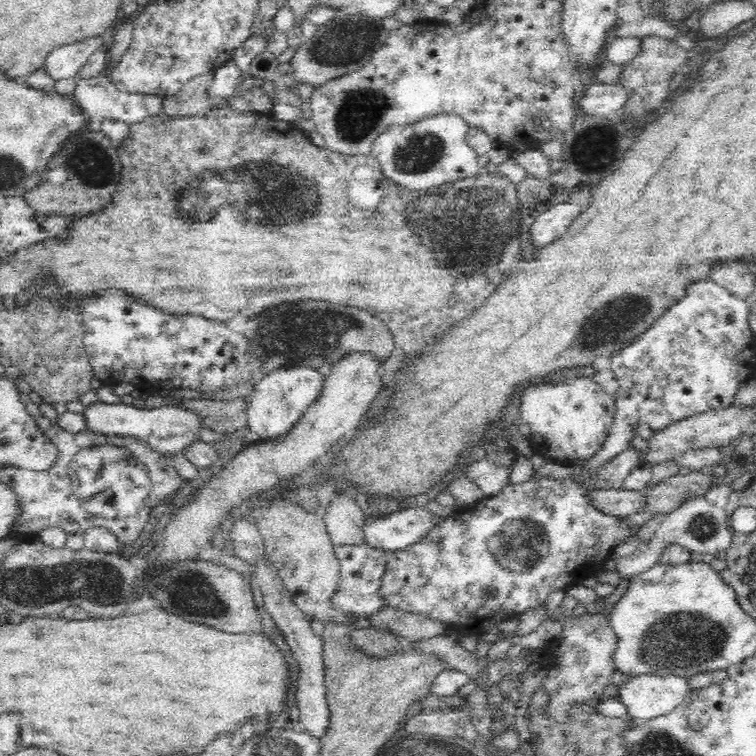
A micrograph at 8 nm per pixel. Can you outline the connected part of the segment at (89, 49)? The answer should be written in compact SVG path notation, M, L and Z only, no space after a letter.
M101 36L85 38L82 42L62 46L46 58L44 68L56 80L74 79L75 74L86 64L95 52L98 52L106 40Z

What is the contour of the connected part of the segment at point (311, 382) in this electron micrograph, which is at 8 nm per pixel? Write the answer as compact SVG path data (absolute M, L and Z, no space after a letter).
M306 365L278 367L261 375L248 399L248 428L262 441L286 434L302 418L305 410L321 398L324 382L326 375L316 367Z

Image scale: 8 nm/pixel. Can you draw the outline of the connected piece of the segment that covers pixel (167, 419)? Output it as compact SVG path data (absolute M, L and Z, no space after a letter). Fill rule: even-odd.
M98 402L85 408L86 423L91 431L121 437L134 437L150 445L168 458L174 458L178 452L184 453L188 446L200 441L200 432L206 428L204 419L198 411L188 407L164 405L160 408L136 408L132 404L105 404Z

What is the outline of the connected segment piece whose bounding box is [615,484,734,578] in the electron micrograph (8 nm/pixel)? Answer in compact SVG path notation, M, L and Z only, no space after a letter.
M726 484L714 486L701 497L684 501L680 506L671 510L660 518L659 525L655 528L650 540L638 545L637 549L626 557L616 561L615 571L622 578L630 578L644 574L646 570L660 564L660 558L670 546L681 546L688 552L698 554L713 554L722 557L725 550L728 550L734 539L734 530L731 526L731 516L728 516L726 506L733 490Z

